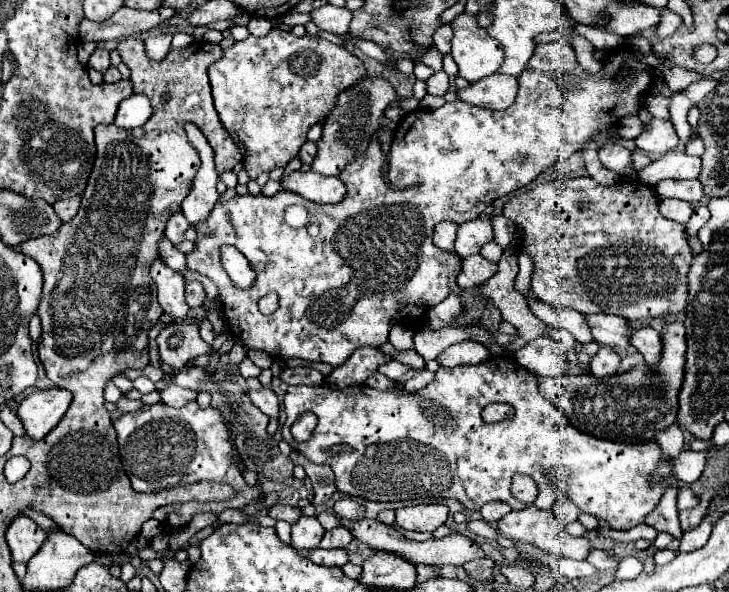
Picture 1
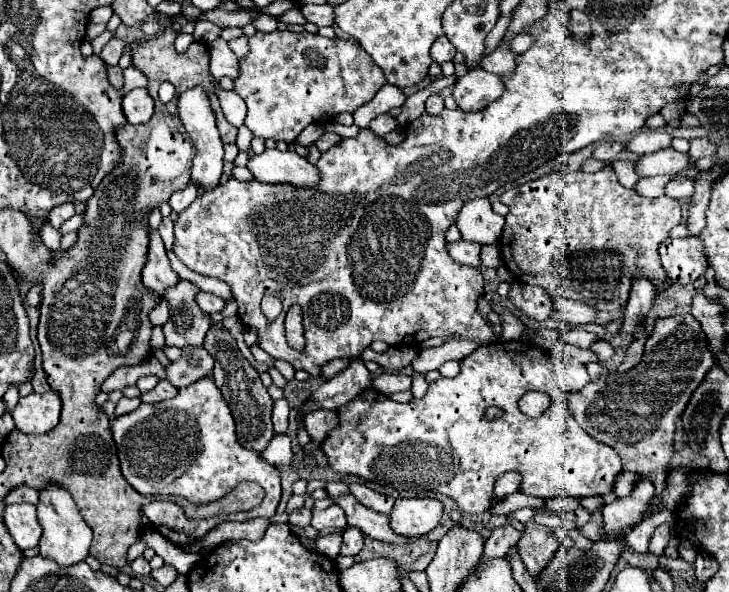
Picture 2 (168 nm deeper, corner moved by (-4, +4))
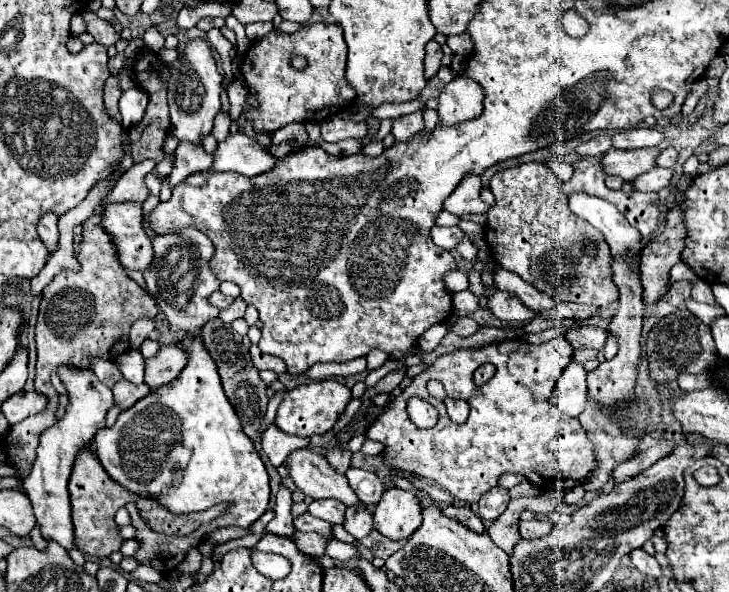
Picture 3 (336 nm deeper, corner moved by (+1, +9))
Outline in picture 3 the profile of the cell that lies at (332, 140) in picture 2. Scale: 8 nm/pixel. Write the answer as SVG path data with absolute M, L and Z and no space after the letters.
M339 116L327 118L321 122L321 138L325 142L341 142L345 138L365 138L369 132L369 126L365 122L355 120L343 120Z

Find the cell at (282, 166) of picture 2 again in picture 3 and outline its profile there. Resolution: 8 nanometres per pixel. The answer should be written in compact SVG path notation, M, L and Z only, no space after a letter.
M239 130L217 142L217 148L213 152L213 168L217 172L255 176L275 166L275 162L277 158L273 158L261 144Z

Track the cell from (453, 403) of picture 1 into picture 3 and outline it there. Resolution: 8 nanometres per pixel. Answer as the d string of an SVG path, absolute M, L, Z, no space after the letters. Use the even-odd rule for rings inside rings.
M557 336L549 342L539 344L539 346L523 342L523 340L505 340L499 344L483 346L483 348L457 350L453 354L439 356L431 364L431 368L417 374L413 378L413 382L391 402L391 406L387 406L387 410L367 430L367 438L385 444L383 460L387 462L389 468L401 470L405 474L417 474L417 476L429 478L429 480L437 482L439 486L443 486L455 500L461 500L461 502L479 502L479 498L485 492L489 492L491 488L497 486L501 474L507 474L507 472L523 474L531 484L543 488L543 492L553 490L553 488L569 490L573 486L581 486L587 480L587 476L595 470L597 460L593 456L593 446L591 446L589 438L585 436L583 426L577 420L569 418L565 412L561 412L555 404L549 402L555 382L561 376L563 368L571 362L571 356L573 356L573 348L565 336ZM487 362L493 364L497 368L497 372L489 382L485 382L481 388L477 388L475 380L473 380L473 372L481 364L487 364ZM429 380L439 380L449 398L461 398L471 406L467 422L457 424L447 416L445 402L429 396L429 392L427 392ZM411 396L417 396L417 398L429 402L431 406L435 406L435 410L439 412L439 422L433 428L419 430L409 420L405 406Z

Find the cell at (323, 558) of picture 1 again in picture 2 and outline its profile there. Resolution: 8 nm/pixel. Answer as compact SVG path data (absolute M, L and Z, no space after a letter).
M350 527L348 531L342 533L344 541L342 541L342 547L340 547L340 555L358 555L360 549L362 549L362 533L354 527Z

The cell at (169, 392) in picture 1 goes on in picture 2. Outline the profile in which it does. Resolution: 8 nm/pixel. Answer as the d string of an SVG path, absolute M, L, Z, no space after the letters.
M160 381L152 391L142 395L142 401L144 403L158 403L158 401L174 399L174 395L178 395L178 387L174 387L170 381Z

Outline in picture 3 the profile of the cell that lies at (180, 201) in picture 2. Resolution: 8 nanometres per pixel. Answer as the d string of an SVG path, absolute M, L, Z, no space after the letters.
M181 140L177 150L175 150L175 160L173 160L173 172L169 174L171 188L175 184L181 184L183 178L187 178L193 172L209 170L211 168L211 156L197 144L191 144L187 140Z

